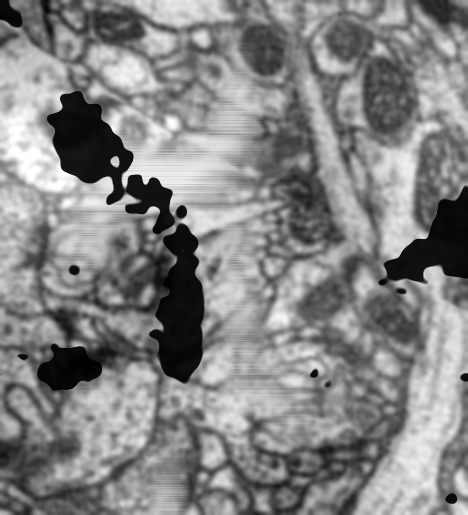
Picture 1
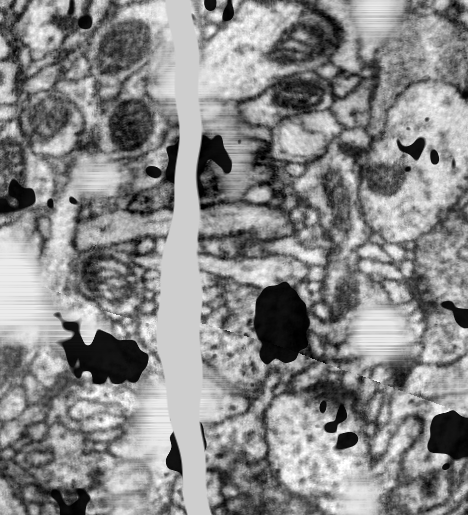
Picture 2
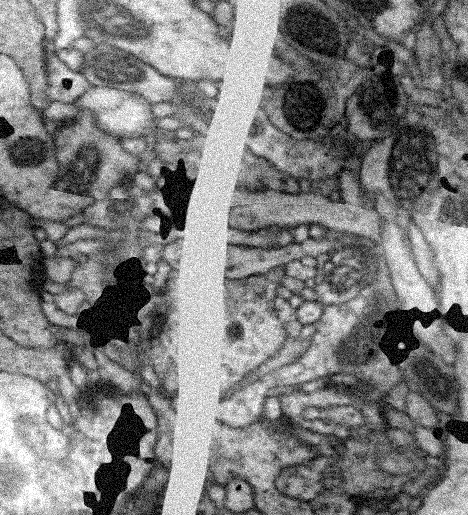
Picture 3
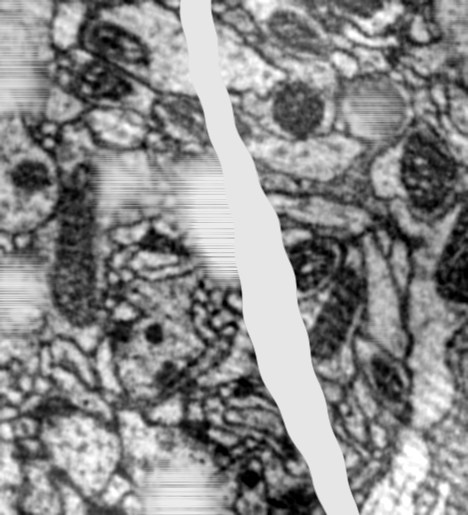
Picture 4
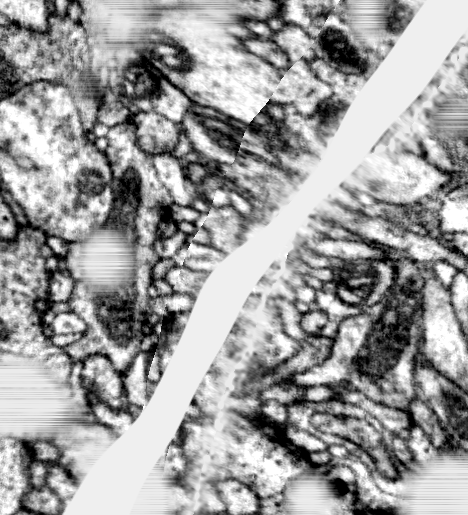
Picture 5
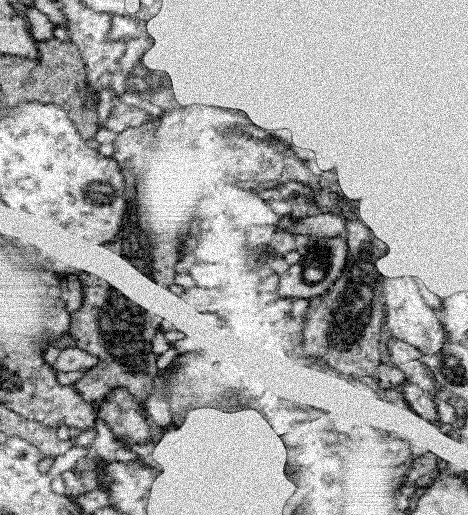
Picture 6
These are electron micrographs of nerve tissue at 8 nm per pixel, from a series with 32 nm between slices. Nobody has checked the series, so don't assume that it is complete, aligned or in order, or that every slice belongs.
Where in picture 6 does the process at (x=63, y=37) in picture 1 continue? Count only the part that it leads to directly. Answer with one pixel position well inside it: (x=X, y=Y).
(x=123, y=118)

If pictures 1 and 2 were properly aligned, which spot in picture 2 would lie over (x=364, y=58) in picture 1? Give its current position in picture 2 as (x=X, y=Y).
(x=27, y=136)

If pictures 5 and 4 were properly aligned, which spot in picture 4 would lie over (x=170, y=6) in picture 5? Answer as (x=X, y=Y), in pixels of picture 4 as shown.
(x=127, y=4)

